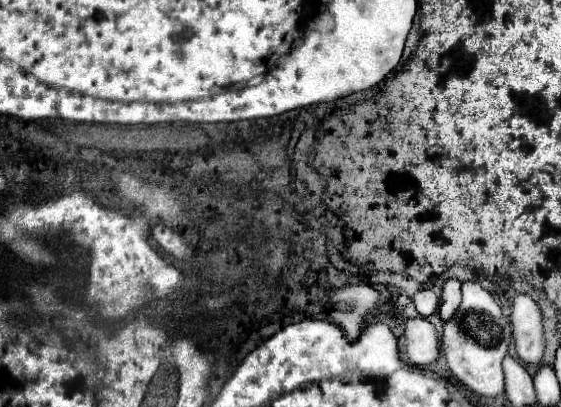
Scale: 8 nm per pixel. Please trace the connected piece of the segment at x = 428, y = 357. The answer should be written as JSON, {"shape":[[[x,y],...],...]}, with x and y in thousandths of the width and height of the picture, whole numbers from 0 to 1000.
{"shape":[[[752,779],[727,784],[720,799],[724,833],[724,887],[734,897],[763,897],[784,872],[784,833],[770,794]]]}

